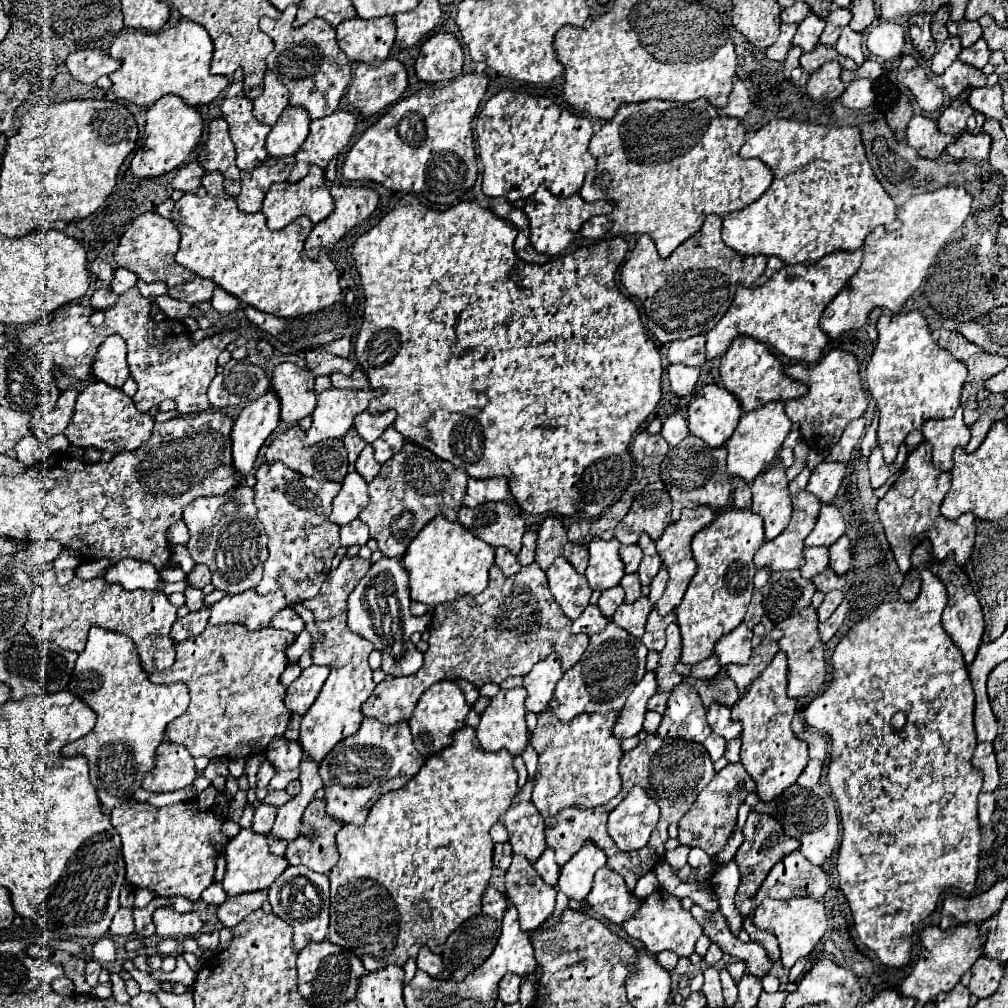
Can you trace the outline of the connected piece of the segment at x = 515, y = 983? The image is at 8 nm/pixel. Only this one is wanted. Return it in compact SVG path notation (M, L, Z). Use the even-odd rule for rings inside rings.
M507 973L499 983L499 999L503 1003L515 1003L519 995L519 983L521 977L517 977L515 973Z

